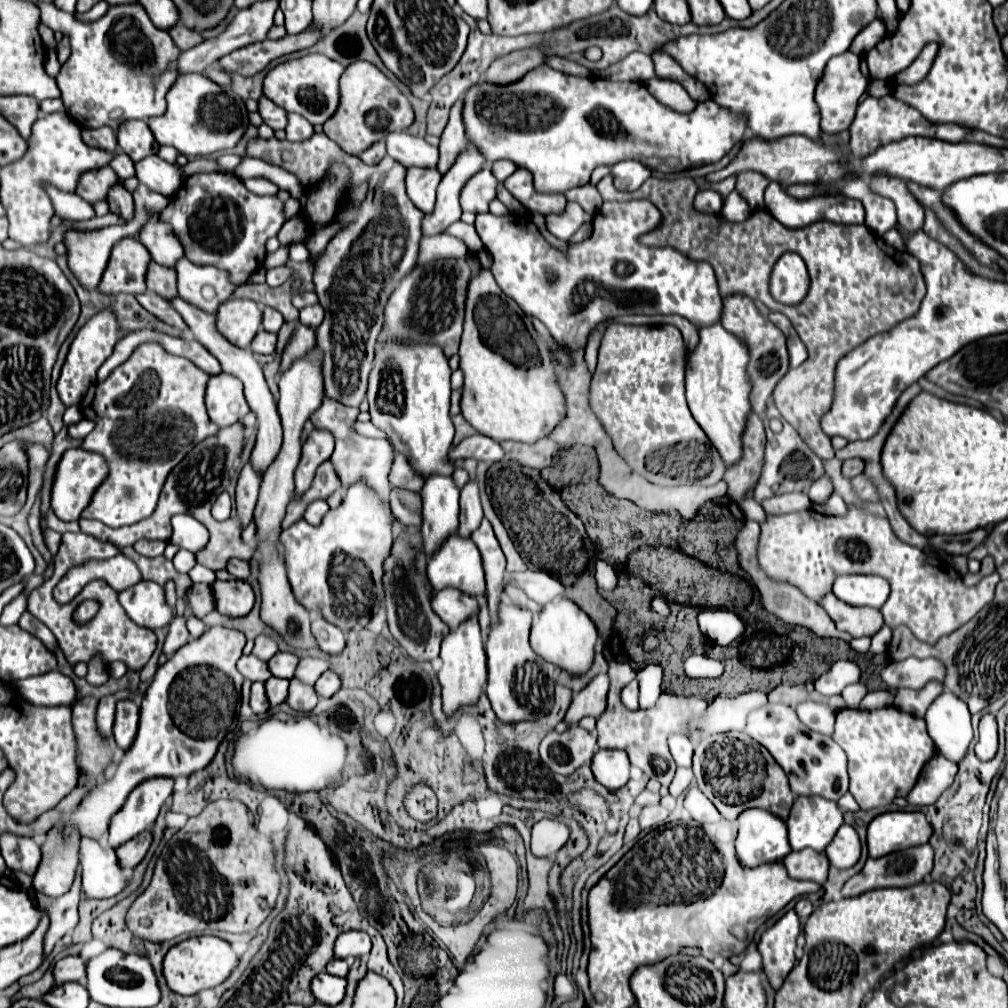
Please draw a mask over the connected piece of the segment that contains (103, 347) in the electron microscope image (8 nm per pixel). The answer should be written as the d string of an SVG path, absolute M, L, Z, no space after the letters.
M104 308L100 310L98 314L94 314L82 328L80 332L76 334L70 350L68 350L68 356L66 356L66 362L62 366L62 372L60 372L60 380L58 380L58 394L60 394L60 400L64 406L74 406L74 404L80 404L82 398L86 396L88 388L96 382L96 372L98 368L110 358L110 354L114 352L114 346L116 342L122 338L122 328L118 324L118 316L112 308Z

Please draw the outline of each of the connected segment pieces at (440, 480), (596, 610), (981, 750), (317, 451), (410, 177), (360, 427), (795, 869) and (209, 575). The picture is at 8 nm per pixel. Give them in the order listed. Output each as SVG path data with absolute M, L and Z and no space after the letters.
M432 474L420 492L422 496L422 538L426 556L434 554L438 544L458 530L460 488L452 476Z
M594 574L582 576L580 588L578 588L578 580L576 580L576 586L566 586L566 598L574 600L592 618L600 638L606 642L614 630L616 608L598 594Z
M984 714L980 720L980 726L978 726L978 732L980 732L980 736L978 736L978 742L974 746L974 752L982 762L992 760L996 756L996 750L998 750L996 718L992 714Z
M314 430L306 438L306 442L302 446L302 460L300 460L298 468L296 468L294 477L294 496L296 498L304 496L306 490L310 490L316 468L332 456L332 450L334 450L334 438L326 430Z
M408 168L406 174L406 190L410 200L416 208L420 208L424 214L430 214L434 210L436 202L436 188L442 180L442 174L432 168Z
M357 421L355 424L357 432L362 432L362 435L373 437L373 438L386 438L386 435L377 430L377 428L371 422Z
M802 850L802 852L790 852L782 864L788 870L790 878L798 880L812 880L818 884L826 882L828 876L828 858L824 854L818 854L814 850Z
M196 564L196 566L188 572L188 576L192 578L192 582L194 582L194 584L198 584L198 582L212 584L212 582L214 582L214 578L216 578L216 574L214 574L210 568L202 566L202 564Z

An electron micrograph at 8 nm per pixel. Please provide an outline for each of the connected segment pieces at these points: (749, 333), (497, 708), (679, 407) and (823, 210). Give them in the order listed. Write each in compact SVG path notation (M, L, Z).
M730 294L724 298L724 308L722 308L722 320L720 324L736 334L738 338L746 340L748 348L750 348L750 364L748 364L748 376L754 384L750 400L752 400L752 410L762 416L766 412L766 402L774 390L774 386L778 384L780 376L788 370L788 352L786 352L786 338L784 334L768 320L764 318L756 304L744 296L744 294Z
M500 602L498 620L490 626L488 636L484 640L484 650L488 656L486 696L496 716L508 724L522 720L536 720L538 716L544 716L554 704L556 668L554 664L538 658L538 654L530 648L528 642L530 622L532 622L532 612L518 608L514 604Z
M610 324L602 336L590 406L610 434L616 452L638 474L646 474L646 456L660 448L690 440L708 444L684 398L684 358L686 344L676 326Z
M770 182L770 186L766 188L766 210L786 228L804 228L810 226L812 222L818 220L828 220L830 222L838 222L838 224L862 224L864 222L864 208L858 200L850 200L846 196L818 196L818 198L794 198L790 196L782 186L778 186L776 182Z

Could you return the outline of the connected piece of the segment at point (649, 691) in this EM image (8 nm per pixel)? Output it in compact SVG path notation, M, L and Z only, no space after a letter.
M650 664L638 672L636 680L640 682L640 708L652 708L662 694L662 668Z

